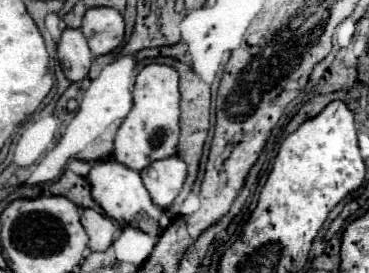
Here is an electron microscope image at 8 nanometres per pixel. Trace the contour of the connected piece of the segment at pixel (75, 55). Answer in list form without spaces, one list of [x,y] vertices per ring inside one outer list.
[[[65,30],[61,34],[57,54],[59,54],[59,60],[61,60],[63,72],[71,82],[79,82],[89,74],[93,54],[87,46],[85,36],[79,30]]]

